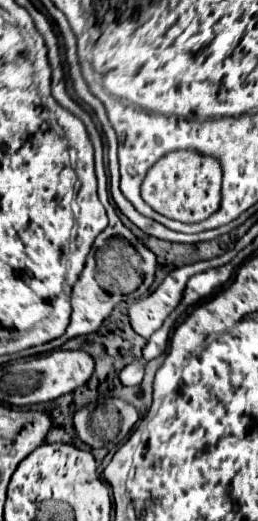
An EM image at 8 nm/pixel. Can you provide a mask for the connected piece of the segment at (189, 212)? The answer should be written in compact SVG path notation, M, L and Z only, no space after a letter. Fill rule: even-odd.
M191 150L169 152L145 176L141 186L143 200L159 214L179 222L201 222L219 208L221 200L221 166L215 158Z

